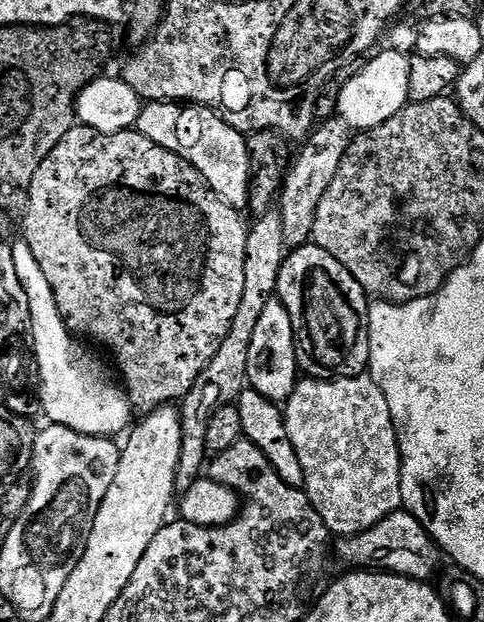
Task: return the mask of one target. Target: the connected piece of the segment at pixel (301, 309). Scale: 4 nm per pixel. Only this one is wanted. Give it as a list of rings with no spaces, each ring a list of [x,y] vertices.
[[[314,244],[306,246],[294,247],[283,259],[281,264],[281,276],[279,277],[279,288],[277,291],[278,301],[283,303],[284,308],[289,312],[289,320],[293,324],[293,332],[295,333],[295,360],[299,363],[299,369],[308,378],[358,378],[368,369],[371,361],[371,345],[369,344],[369,324],[367,317],[371,311],[369,305],[369,295],[366,290],[361,288],[361,284],[357,284],[354,276],[347,271],[329,252],[325,252],[325,248]]]

